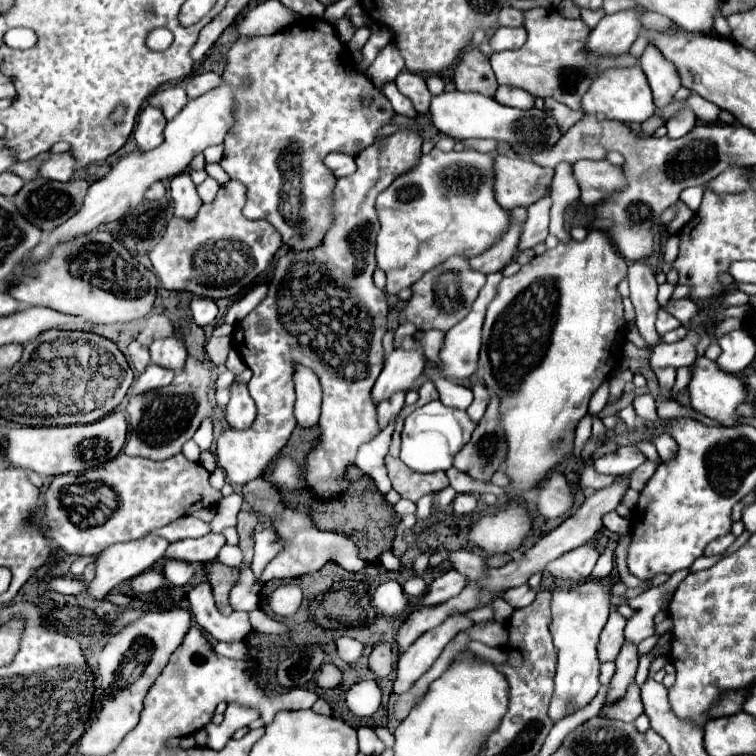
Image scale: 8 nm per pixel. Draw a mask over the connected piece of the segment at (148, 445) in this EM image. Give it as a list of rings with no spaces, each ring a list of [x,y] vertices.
[[[188,356],[184,370],[176,374],[172,384],[160,390],[150,390],[148,394],[132,396],[126,406],[130,428],[124,454],[148,460],[166,460],[180,454],[184,442],[194,436],[202,420],[214,420],[214,404],[208,396],[210,384],[210,368],[196,356]]]

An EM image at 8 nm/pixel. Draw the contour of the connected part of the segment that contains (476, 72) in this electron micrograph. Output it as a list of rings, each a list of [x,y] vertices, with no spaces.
[[[466,48],[454,68],[456,90],[480,92],[484,96],[494,96],[498,82],[494,82],[494,72],[490,60],[474,48]]]

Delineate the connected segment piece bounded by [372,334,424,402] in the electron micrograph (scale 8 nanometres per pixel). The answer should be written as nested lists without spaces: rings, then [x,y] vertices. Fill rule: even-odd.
[[[414,334],[414,348],[410,350],[394,350],[382,368],[382,374],[378,376],[374,388],[372,388],[372,398],[374,402],[382,402],[390,398],[398,390],[410,390],[414,380],[422,374],[424,370],[424,350],[422,342]]]

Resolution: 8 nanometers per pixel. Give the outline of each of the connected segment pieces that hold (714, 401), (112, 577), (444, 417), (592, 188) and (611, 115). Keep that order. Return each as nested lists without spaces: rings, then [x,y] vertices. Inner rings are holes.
[[[698,356],[694,362],[694,368],[692,368],[692,378],[686,388],[688,388],[688,396],[690,396],[690,406],[696,412],[720,422],[722,426],[738,424],[736,422],[736,406],[746,400],[746,388],[738,376],[724,374],[722,370],[718,370],[718,366],[712,360]]]
[[[148,534],[140,540],[132,540],[132,542],[122,542],[122,544],[114,544],[114,546],[108,546],[96,560],[96,578],[94,582],[88,584],[88,594],[92,598],[104,598],[116,584],[124,582],[124,580],[130,580],[142,572],[146,572],[156,560],[164,558],[164,552],[168,548],[168,540],[162,538],[162,536],[154,536],[154,534]]]
[[[434,400],[422,408],[416,408],[406,418],[404,430],[402,430],[400,458],[416,472],[448,470],[452,466],[454,456],[470,440],[474,428],[476,428],[476,424],[468,418],[466,412],[456,410],[456,408],[448,408],[440,400]]]
[[[578,160],[572,166],[572,174],[580,186],[580,202],[584,206],[592,206],[612,196],[626,184],[622,168],[612,166],[608,160]]]
[[[628,66],[628,68],[608,68],[604,70],[588,88],[588,92],[582,98],[582,108],[586,114],[606,114],[608,120],[618,120],[624,124],[642,124],[654,114],[654,102],[652,102],[652,90],[648,86],[648,80],[644,78],[644,72],[640,66]]]

